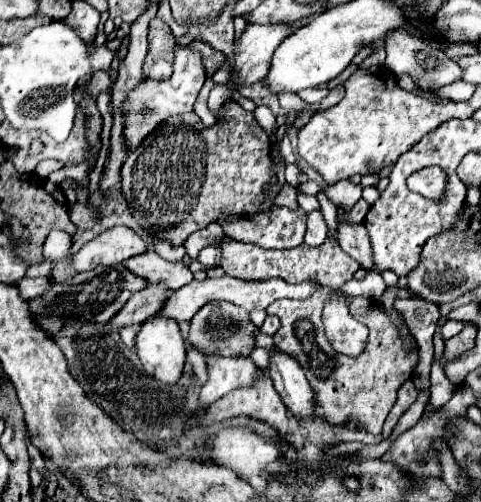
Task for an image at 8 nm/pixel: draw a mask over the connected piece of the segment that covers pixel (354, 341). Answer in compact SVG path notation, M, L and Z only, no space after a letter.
M337 293L327 299L323 307L323 325L327 331L329 343L339 353L358 356L364 351L368 329L349 313L347 295Z

